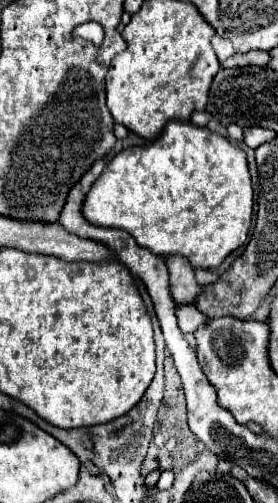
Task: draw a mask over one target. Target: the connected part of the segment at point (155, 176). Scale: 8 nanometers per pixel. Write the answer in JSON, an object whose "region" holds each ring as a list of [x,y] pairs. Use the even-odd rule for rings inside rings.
{"region":[[[172,120],[156,140],[118,152],[92,186],[82,210],[88,222],[126,230],[134,236],[138,246],[148,248],[156,256],[180,254],[188,258],[192,268],[218,268],[222,260],[248,238],[254,204],[252,196],[246,154],[238,146],[208,128]]]}

